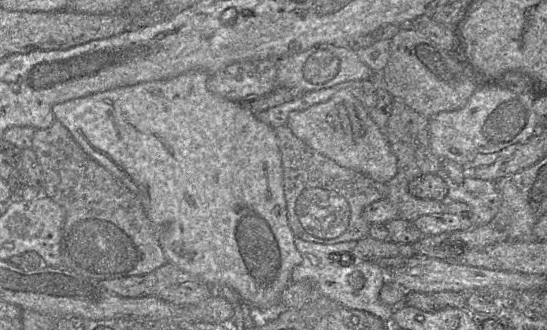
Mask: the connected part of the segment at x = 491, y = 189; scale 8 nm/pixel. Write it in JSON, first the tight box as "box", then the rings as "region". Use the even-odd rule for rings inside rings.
{"box":[436,168,500,226],"region":[[[440,168],[436,173],[446,184],[447,201],[463,202],[469,207],[469,215],[473,226],[483,226],[494,218],[500,207],[500,193],[496,181],[487,181],[468,175],[464,170],[464,180],[460,184],[454,183],[447,174]]]}

